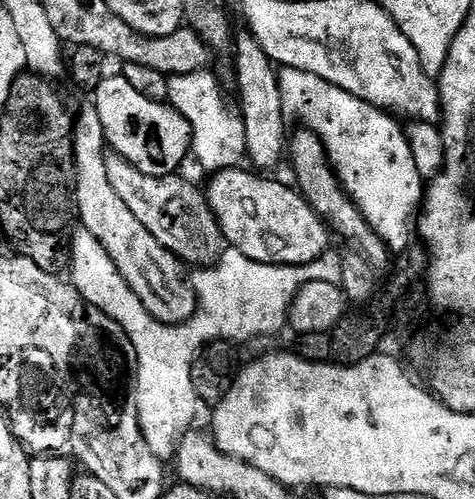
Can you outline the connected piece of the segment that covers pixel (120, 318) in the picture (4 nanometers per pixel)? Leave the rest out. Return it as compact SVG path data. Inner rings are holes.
M78 229L71 243L71 284L92 306L99 308L135 344L137 357L137 415L147 440L147 448L155 457L168 460L174 457L176 445L188 433L197 418L199 399L191 380L191 368L197 355L210 342L224 340L234 344L249 342L252 338L265 338L289 326L289 309L297 294L312 282L341 280L341 254L326 252L306 266L272 266L259 264L243 252L226 249L221 259L192 275L191 285L197 293L197 311L188 322L168 326L151 316L147 308L131 292L127 280L119 272L107 248L91 232Z

